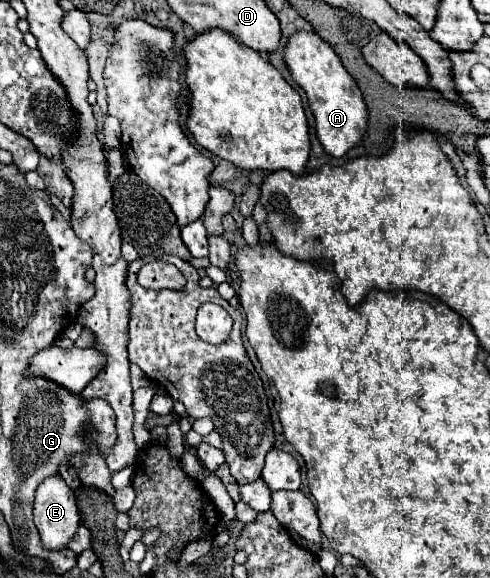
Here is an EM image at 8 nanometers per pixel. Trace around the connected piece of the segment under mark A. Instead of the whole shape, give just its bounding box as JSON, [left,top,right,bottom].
[284,31,368,157]

